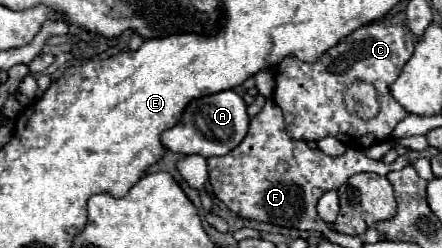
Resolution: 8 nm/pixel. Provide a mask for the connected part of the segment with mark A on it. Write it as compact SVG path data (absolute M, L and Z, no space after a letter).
M224 90L212 96L192 100L184 110L182 120L162 134L162 144L176 154L200 154L204 158L224 156L244 140L248 132L248 122L250 116L246 112L244 98L234 90Z

